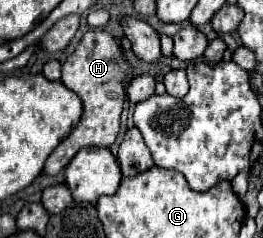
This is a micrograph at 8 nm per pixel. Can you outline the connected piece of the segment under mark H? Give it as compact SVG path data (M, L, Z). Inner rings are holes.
M90 29L84 33L74 53L68 55L68 59L62 63L62 79L60 79L68 89L78 93L78 97L84 103L84 113L74 131L66 139L62 139L62 143L54 149L54 153L46 161L44 173L56 175L70 163L70 159L82 147L110 147L116 141L120 129L120 115L126 99L128 67L130 63L126 63L120 45L110 33L106 33L104 29Z

